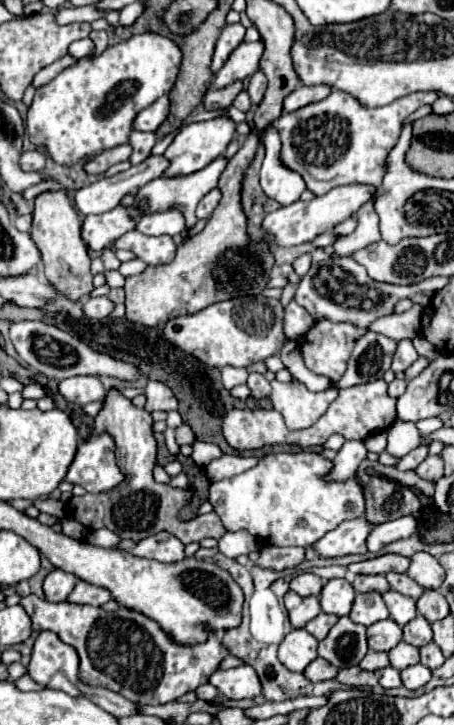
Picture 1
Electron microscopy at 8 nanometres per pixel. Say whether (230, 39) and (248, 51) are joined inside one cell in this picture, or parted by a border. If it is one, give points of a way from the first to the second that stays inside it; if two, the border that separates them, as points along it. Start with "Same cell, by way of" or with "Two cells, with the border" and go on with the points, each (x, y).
Two cells, with the border (214, 75), (225, 65), (225, 62), (229, 59), (229, 56), (235, 51), (235, 48), (237, 48), (239, 44), (242, 44), (244, 42)

